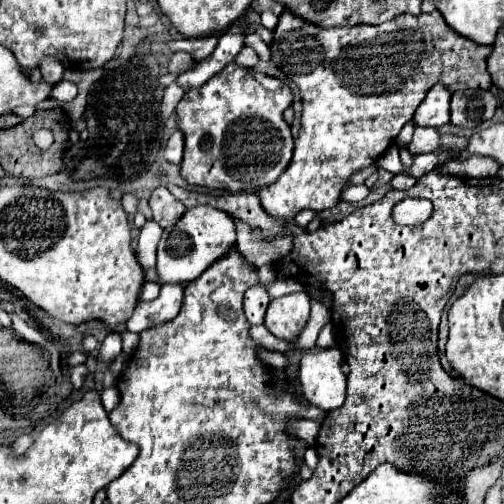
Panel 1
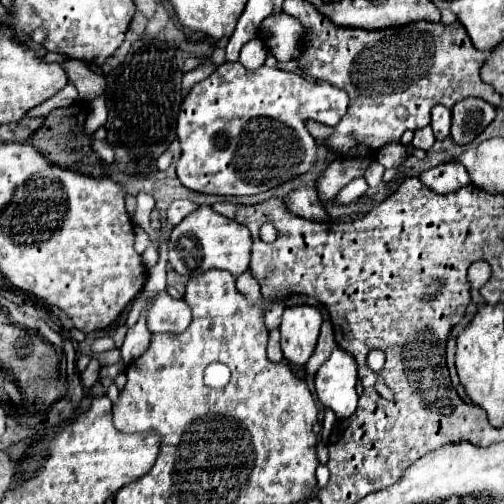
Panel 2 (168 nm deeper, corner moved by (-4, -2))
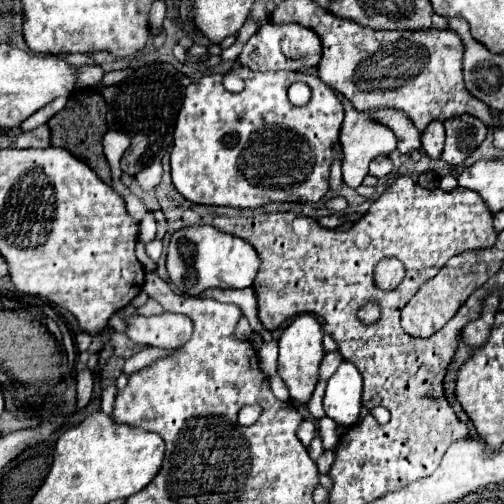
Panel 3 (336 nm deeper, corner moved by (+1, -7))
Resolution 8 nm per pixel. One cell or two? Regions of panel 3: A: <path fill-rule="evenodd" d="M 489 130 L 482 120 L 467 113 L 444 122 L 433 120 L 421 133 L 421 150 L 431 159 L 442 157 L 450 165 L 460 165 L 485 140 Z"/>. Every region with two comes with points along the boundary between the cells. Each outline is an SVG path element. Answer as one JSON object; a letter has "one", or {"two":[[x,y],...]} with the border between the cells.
{"A":{"two":[[443,122],[444,145],[441,149],[441,156]]}}

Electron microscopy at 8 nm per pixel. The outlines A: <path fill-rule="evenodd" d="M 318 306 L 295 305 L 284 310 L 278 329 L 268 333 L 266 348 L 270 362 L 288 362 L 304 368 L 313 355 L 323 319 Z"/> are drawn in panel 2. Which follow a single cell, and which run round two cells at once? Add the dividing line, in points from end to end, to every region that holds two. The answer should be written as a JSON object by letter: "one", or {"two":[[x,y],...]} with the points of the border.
{"A":{"two":[[279,328],[279,346],[284,360]]}}

